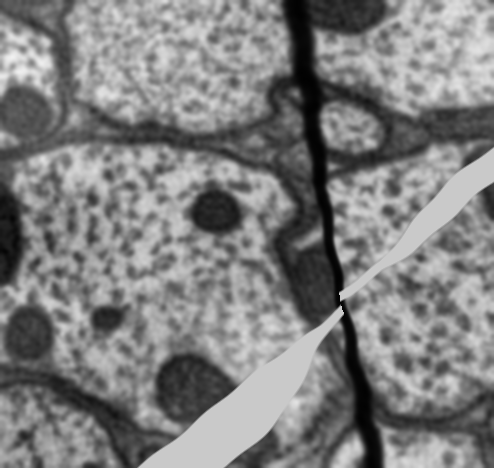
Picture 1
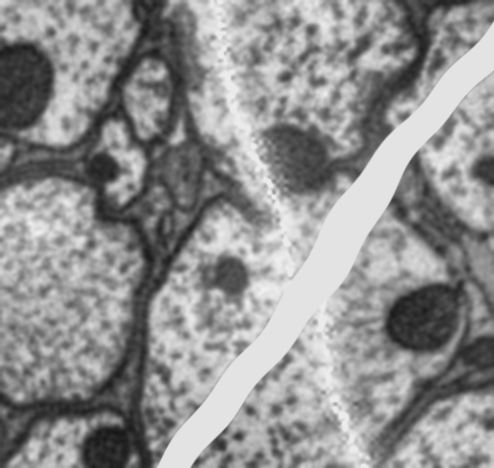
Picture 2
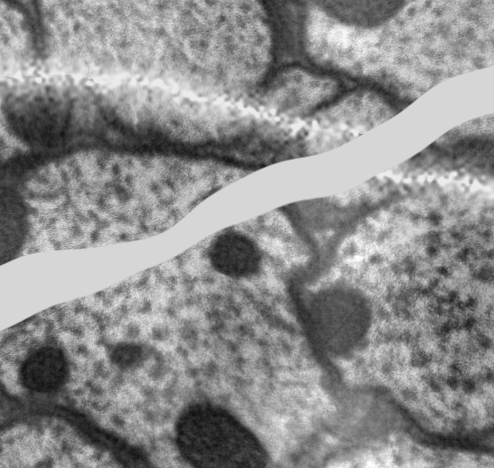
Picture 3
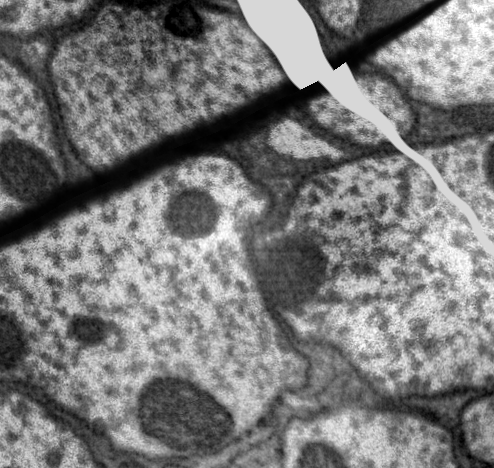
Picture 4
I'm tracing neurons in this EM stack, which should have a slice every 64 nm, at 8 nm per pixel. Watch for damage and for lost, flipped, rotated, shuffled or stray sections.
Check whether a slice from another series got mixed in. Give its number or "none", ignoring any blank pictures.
none

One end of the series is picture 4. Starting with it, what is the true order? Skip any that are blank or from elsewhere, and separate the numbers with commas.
4, 3, 1, 2

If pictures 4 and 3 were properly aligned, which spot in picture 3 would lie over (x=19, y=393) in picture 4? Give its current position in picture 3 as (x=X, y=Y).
(x=59, y=420)

